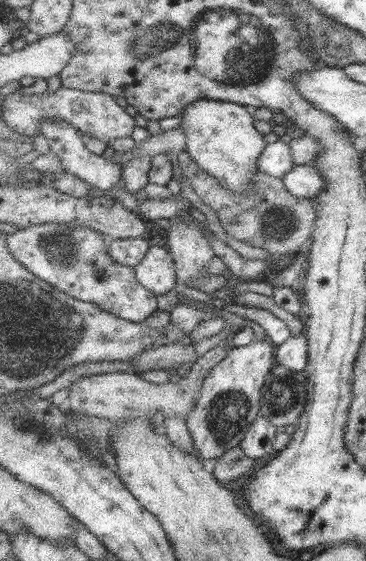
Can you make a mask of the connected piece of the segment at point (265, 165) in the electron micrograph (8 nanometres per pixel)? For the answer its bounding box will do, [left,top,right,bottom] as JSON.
[259,138,295,178]

